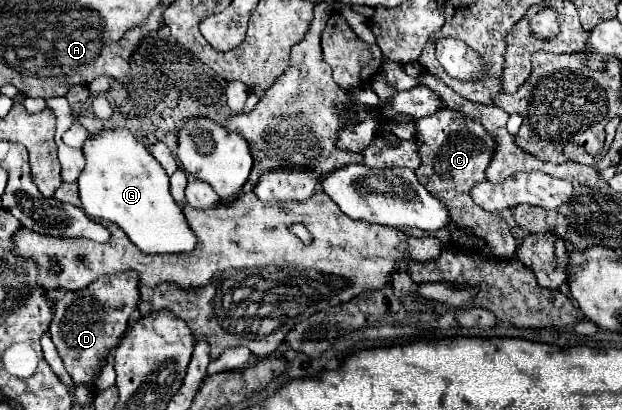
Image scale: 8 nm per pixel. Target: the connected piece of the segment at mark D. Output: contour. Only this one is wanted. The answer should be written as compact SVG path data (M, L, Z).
M132 270L118 272L116 286L112 284L112 280L94 280L86 288L66 292L64 298L56 300L50 334L56 344L58 356L62 358L66 372L72 376L76 386L88 386L98 378L100 370L106 366L106 356L116 348L122 334L126 332L138 300L138 272Z

